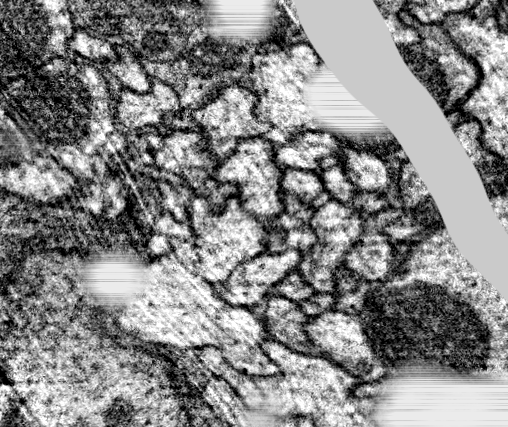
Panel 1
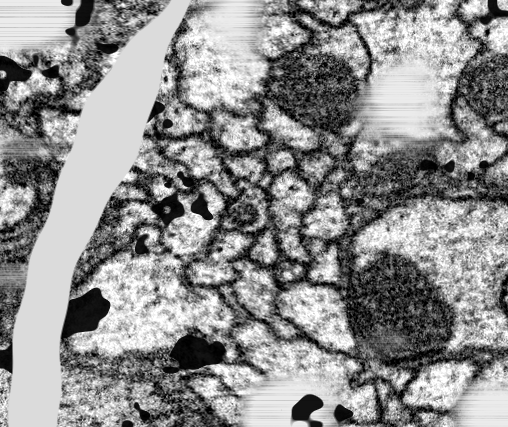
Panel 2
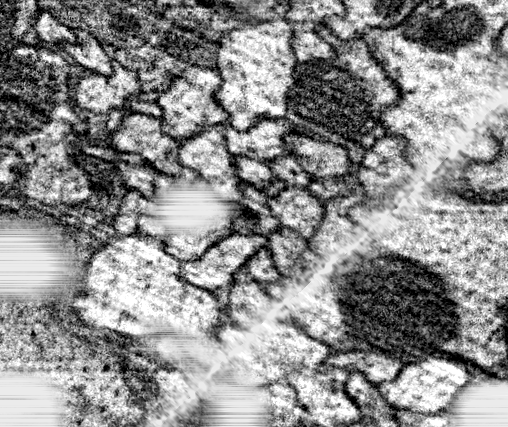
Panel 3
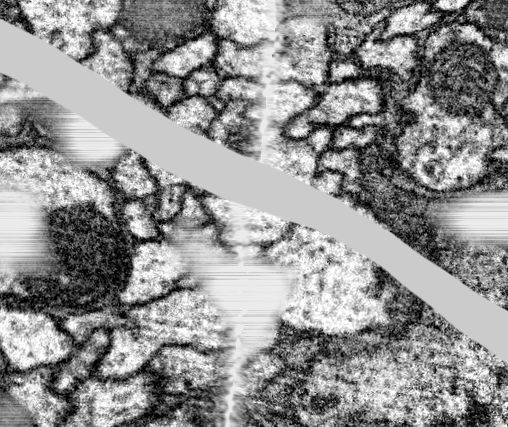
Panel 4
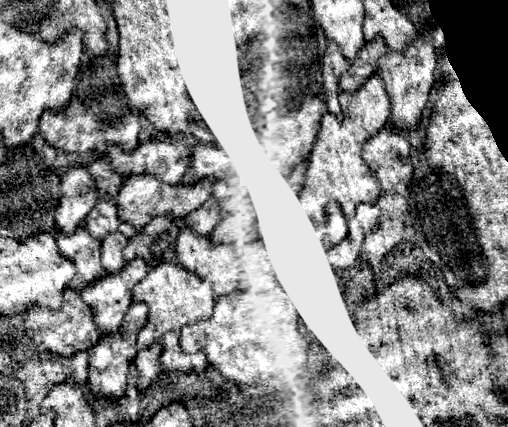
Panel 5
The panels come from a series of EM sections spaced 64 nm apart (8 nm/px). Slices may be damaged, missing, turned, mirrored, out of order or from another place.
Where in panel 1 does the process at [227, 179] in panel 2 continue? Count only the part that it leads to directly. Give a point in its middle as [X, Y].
[250, 165]

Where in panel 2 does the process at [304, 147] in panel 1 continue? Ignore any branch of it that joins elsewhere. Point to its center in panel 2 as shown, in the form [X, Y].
[239, 135]

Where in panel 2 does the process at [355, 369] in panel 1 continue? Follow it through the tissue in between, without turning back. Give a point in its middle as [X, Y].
[321, 315]

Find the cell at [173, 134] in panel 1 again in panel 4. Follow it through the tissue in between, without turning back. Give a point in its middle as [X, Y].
[364, 96]

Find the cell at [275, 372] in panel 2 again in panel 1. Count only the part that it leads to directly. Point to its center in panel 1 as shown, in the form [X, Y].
[310, 385]

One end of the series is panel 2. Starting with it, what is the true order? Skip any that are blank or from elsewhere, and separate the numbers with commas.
2, 4, 5, 3, 1

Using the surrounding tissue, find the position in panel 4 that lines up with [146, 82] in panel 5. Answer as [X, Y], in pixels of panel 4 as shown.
[46, 169]

